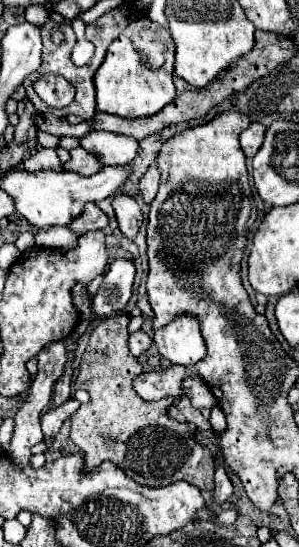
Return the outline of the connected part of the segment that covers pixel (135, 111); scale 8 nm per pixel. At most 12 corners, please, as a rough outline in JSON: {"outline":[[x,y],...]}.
{"outline":[[121,33],[93,75],[97,111],[151,117],[175,97],[175,45],[151,71]]}

